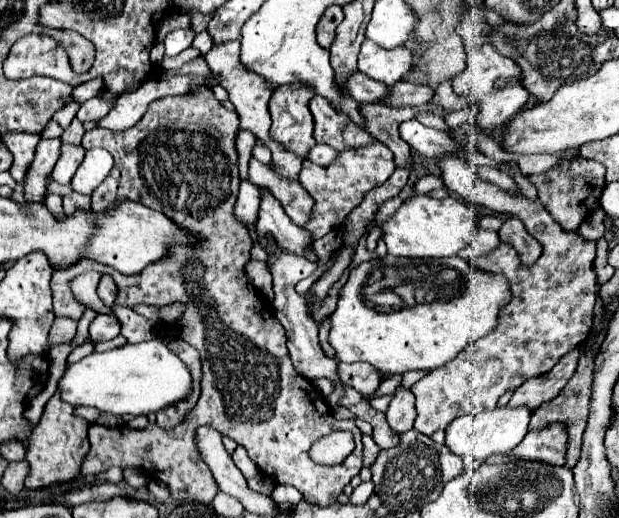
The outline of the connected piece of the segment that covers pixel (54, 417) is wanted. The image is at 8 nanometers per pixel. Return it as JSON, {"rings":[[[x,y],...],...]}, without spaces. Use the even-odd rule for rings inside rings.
{"rings":[[[58,389],[50,397],[50,401],[44,407],[44,413],[38,421],[38,425],[32,431],[32,437],[28,441],[26,461],[30,463],[30,473],[26,477],[28,489],[48,487],[52,483],[70,481],[80,475],[80,463],[82,457],[88,453],[88,427],[90,423],[82,417],[74,415],[74,407],[66,401],[62,401]]]}

